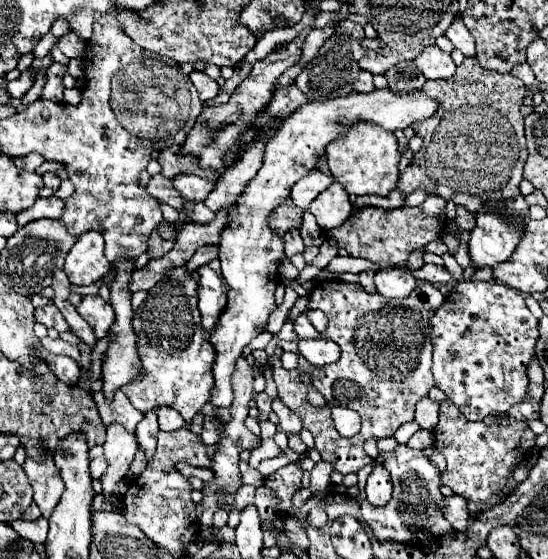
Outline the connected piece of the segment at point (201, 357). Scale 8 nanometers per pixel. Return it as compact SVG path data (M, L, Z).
M184 266L172 268L164 282L158 282L148 292L148 298L134 314L132 326L138 336L144 378L136 380L134 388L124 388L124 394L140 412L148 412L156 406L170 406L178 410L186 422L192 422L202 406L210 402L210 392L214 388L212 362L216 354L208 342L208 332L200 324L196 274L186 274Z

